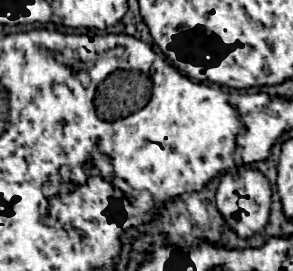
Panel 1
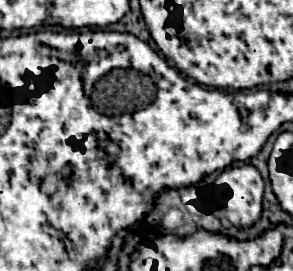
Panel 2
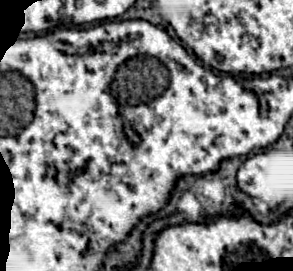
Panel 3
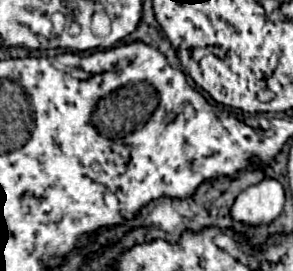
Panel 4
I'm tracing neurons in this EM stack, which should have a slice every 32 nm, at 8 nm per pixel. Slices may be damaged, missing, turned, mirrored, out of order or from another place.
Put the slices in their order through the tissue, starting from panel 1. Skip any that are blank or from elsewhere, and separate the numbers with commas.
1, 2, 3, 4

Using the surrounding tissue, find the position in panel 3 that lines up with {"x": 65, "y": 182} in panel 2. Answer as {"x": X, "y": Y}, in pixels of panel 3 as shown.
{"x": 85, "y": 178}

